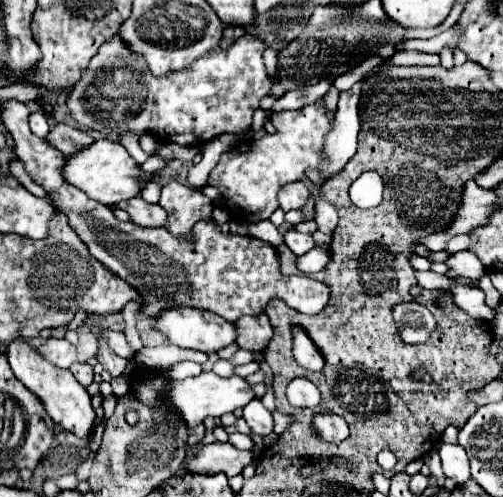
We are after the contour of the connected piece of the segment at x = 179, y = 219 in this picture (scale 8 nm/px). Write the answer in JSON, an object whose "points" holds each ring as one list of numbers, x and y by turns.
{"points":[[174,181,162,187,160,207,164,207,170,215,166,229,172,235,190,233,196,221,212,219,210,213,214,209,212,201,202,191,186,187,182,183,174,183]]}

